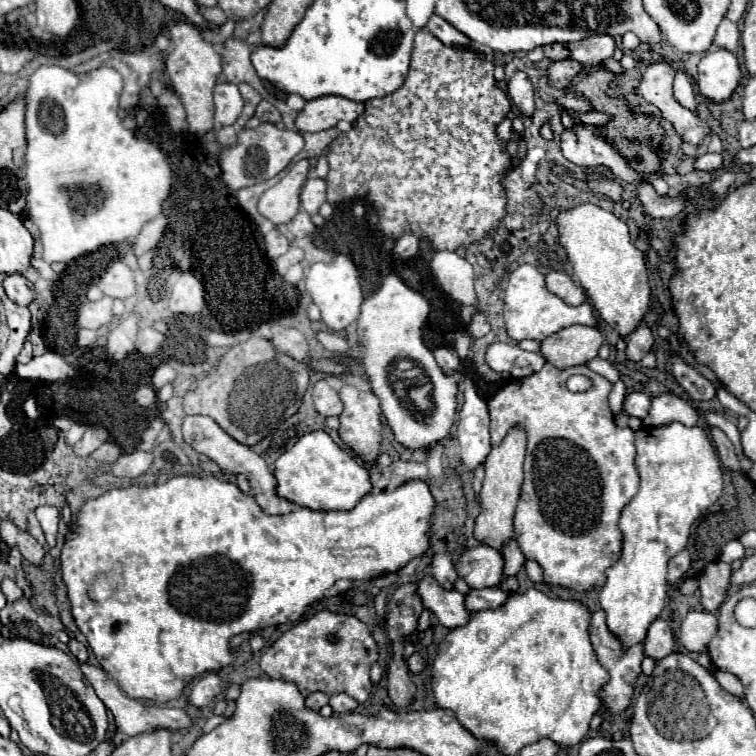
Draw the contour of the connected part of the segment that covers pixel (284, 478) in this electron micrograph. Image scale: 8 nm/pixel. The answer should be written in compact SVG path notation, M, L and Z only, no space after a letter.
M327 432L303 434L293 448L275 460L277 494L303 508L329 512L351 510L371 490L369 470L357 462L355 454L343 450Z

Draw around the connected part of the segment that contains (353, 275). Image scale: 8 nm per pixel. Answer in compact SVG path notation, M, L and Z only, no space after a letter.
M337 254L327 264L323 264L323 262L313 264L311 270L307 272L305 284L307 284L307 292L311 294L313 302L321 310L323 322L331 330L345 330L349 324L353 324L357 320L359 306L363 302L363 290L361 290L361 282L359 282L359 272L357 272L357 268L349 256Z

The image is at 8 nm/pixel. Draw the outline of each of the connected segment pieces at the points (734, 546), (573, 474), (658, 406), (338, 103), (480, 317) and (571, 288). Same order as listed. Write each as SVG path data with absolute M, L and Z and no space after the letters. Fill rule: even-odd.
M731 540L731 542L725 544L725 548L721 550L721 560L727 562L727 564L731 564L733 560L745 558L745 554L747 554L747 550L743 548L743 544L741 544L739 540Z
M545 364L541 372L511 380L501 388L487 404L491 414L491 444L501 442L509 432L509 426L525 426L527 430L527 460L525 482L521 488L519 504L513 516L515 540L527 560L535 560L547 584L565 586L575 590L591 590L605 584L605 570L617 562L621 554L621 510L631 502L631 492L639 490L639 472L635 466L635 442L631 428L617 428L613 412L609 410L607 396L611 382L599 374L593 374L587 366L573 366L559 370L553 364ZM573 374L589 376L593 386L587 392L569 392L565 382Z
M663 394L651 400L651 410L645 416L645 426L667 426L673 422L681 422L685 426L695 426L699 420L699 412L683 398L675 394Z
M321 96L309 100L297 116L299 132L319 132L333 128L339 120L355 122L363 114L363 104L341 96Z
M475 312L473 322L469 326L469 334L473 338L483 338L487 332L489 332L489 320L487 320L487 316L483 312Z
M549 272L545 276L545 286L547 286L549 292L553 292L555 296L559 296L569 306L579 306L579 304L585 302L585 292L581 290L581 286L577 286L563 272Z

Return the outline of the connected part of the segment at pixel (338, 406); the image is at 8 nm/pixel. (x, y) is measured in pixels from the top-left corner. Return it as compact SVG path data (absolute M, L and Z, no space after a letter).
M319 380L313 386L313 402L315 402L315 410L325 418L339 416L343 410L343 402L339 400L339 394L325 380Z

